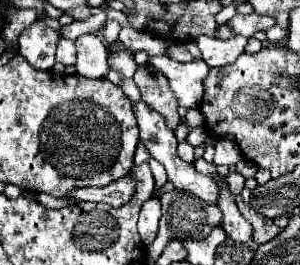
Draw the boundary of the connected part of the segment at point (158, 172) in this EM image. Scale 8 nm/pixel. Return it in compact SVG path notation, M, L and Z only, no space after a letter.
M150 157L150 159L148 159L148 163L150 163L150 169L152 169L154 181L156 181L156 189L164 187L164 183L168 181L168 177L166 177L166 171L164 171L164 165L162 165L162 163L158 163L154 157Z

